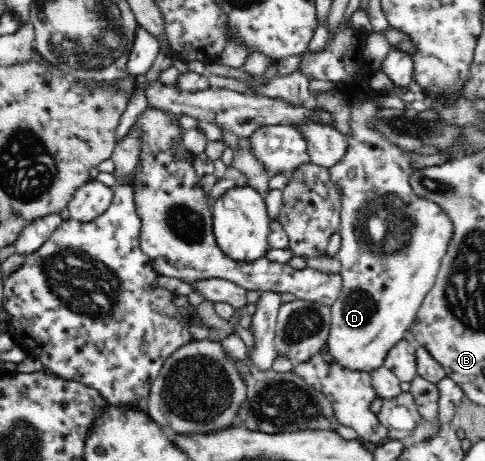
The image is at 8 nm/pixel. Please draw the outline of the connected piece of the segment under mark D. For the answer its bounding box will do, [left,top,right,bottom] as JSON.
[326,104,455,371]

